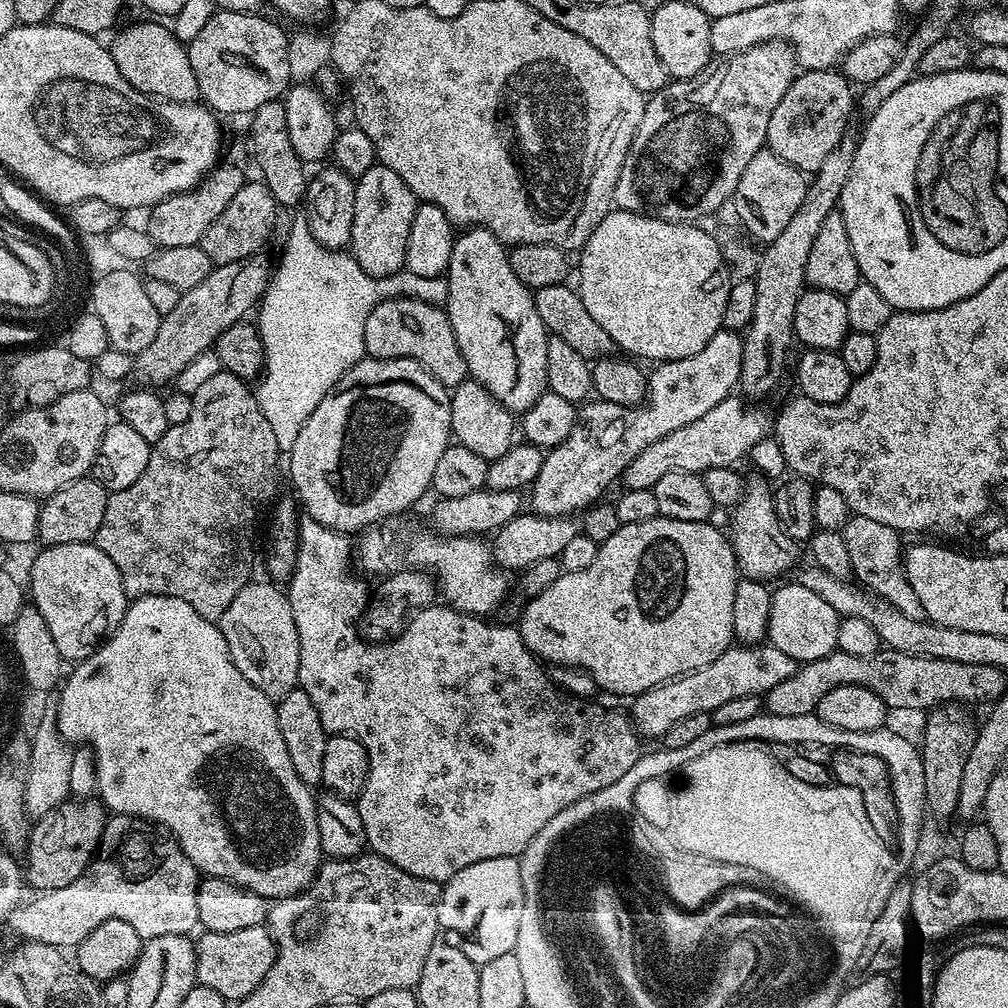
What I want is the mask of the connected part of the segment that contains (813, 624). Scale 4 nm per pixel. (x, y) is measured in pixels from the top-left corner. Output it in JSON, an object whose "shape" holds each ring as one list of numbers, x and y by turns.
{"shape":[[789,582,773,591,766,640,778,650,782,650,782,654,790,654,792,660,809,664,837,651,838,626,841,619,834,606,830,606,830,602,823,600,819,594,814,594,814,590]]}

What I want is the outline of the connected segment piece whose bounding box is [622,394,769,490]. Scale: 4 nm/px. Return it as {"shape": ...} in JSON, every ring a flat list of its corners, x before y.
{"shape":[[733,394,718,402,714,410,706,410,702,418,689,422,687,426,682,426,678,430,670,430,666,438,658,438,658,442,646,446,642,454,638,454,630,461,622,477,623,487,634,490,652,489,658,478,663,478,666,474,703,474,714,466,731,468,739,465,739,460,743,456,745,459,751,453,752,447,769,435,768,416,758,407,760,406,749,406,739,395]]}

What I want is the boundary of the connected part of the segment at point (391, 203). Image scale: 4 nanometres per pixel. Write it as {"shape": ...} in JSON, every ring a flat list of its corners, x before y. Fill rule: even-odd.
{"shape":[[377,162,356,180,354,222,350,254,371,276,393,276,404,268,406,242,410,238,410,222,414,222,416,196,394,170]]}

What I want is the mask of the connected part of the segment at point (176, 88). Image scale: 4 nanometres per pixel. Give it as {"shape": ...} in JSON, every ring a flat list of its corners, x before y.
{"shape":[[152,20,132,24,129,28,121,27,111,37,110,51,114,66,118,66,118,74,122,74,122,78,126,78,126,82,130,82,130,86,142,94,158,100,191,104,200,96,200,91,198,78,194,78,194,66,190,66,185,41,179,40,167,23]]}

